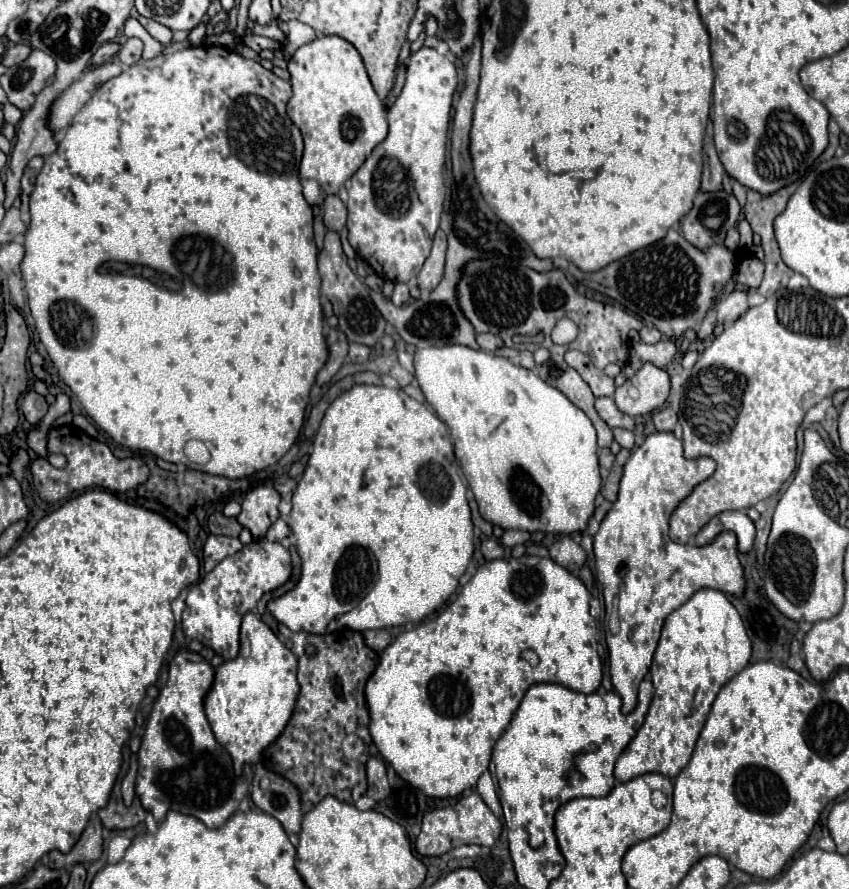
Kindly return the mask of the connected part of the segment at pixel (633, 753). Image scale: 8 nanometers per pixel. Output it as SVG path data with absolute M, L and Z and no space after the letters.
M700 589L670 613L649 671L656 689L652 705L644 725L616 761L616 781L626 783L646 773L662 773L674 779L692 757L718 691L748 665L750 653L752 645L744 623L722 591Z

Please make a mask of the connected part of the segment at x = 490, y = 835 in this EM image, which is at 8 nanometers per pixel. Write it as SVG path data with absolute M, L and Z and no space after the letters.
M472 791L472 795L468 797L462 797L456 806L428 811L422 819L421 828L420 835L416 839L416 851L422 857L442 857L450 849L460 845L492 847L502 833L500 821L494 817L494 813L488 809L488 805L482 801L482 797L476 791Z

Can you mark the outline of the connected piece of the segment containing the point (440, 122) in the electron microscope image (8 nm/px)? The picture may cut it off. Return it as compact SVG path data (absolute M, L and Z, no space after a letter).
M428 47L414 53L404 89L388 109L388 137L348 181L348 241L380 277L394 283L408 283L420 273L440 225L446 135L456 85L456 67L448 57Z

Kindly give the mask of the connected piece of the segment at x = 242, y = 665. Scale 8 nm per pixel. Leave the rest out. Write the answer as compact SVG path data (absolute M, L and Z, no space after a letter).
M246 613L242 618L240 628L240 650L238 656L232 661L224 661L214 675L214 683L210 691L204 697L204 709L206 717L210 721L210 727L216 735L216 741L230 753L232 768L236 777L242 776L244 763L258 763L260 753L282 733L286 727L292 709L298 697L298 683L296 683L296 657L280 643L280 639L270 631L268 625L264 625L254 613Z

